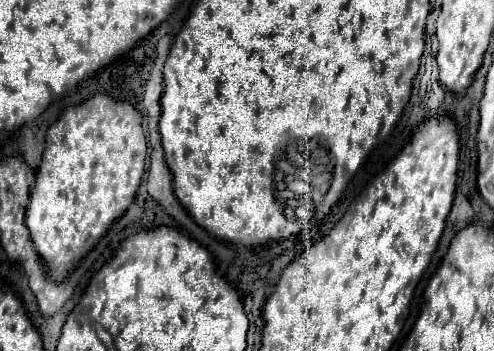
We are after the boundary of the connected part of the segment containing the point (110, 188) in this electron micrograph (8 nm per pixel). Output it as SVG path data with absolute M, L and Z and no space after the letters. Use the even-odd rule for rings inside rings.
M96 94L76 108L66 108L62 116L46 132L46 150L36 170L36 184L30 192L26 212L26 226L40 256L48 278L64 282L98 244L108 228L132 204L140 180L144 176L146 138L142 130L142 116L128 102L116 102L106 94Z

